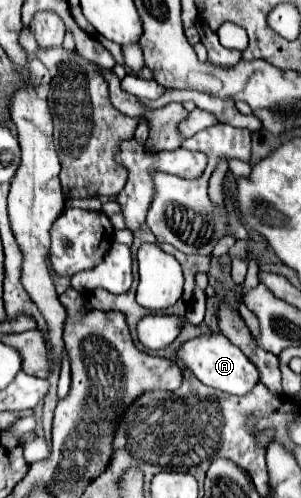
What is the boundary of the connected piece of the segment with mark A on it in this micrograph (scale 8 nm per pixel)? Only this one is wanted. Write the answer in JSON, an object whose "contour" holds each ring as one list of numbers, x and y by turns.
{"contour":[[220,332,200,334,200,336,184,342,178,348,176,354,178,354,180,364,184,368,188,368,202,384,206,384,210,388,216,388,220,392,228,392,228,394,234,394,234,396,244,396,258,382,256,366,242,354,242,350,238,346,228,342,228,338,224,338,224,334,220,334]]}

